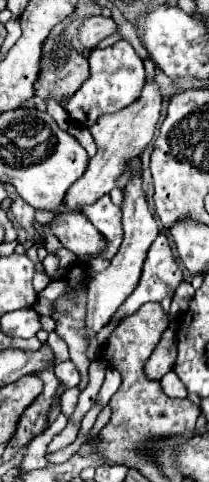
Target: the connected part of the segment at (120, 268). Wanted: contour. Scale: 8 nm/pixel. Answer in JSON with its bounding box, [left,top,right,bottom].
[87,160,159,360]

